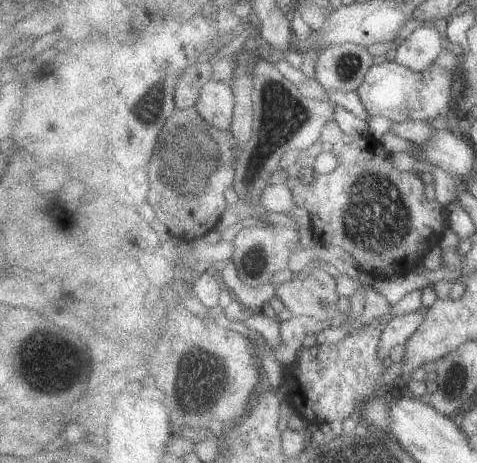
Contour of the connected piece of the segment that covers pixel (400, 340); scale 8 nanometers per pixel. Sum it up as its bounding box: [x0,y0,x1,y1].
[379,311,425,362]

